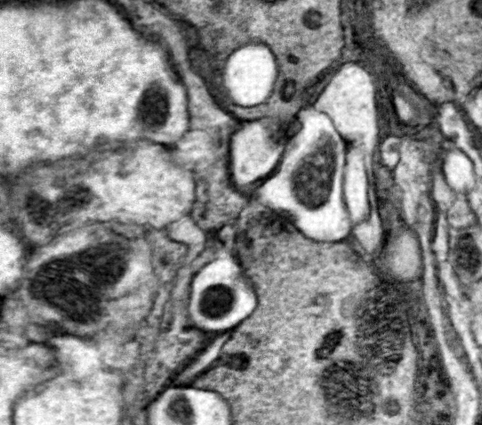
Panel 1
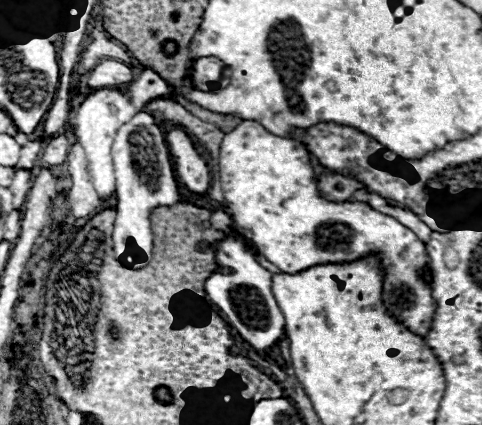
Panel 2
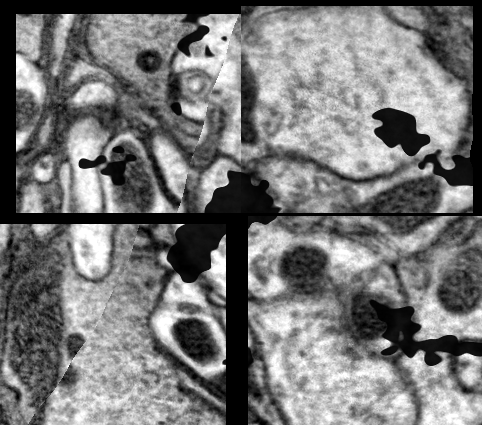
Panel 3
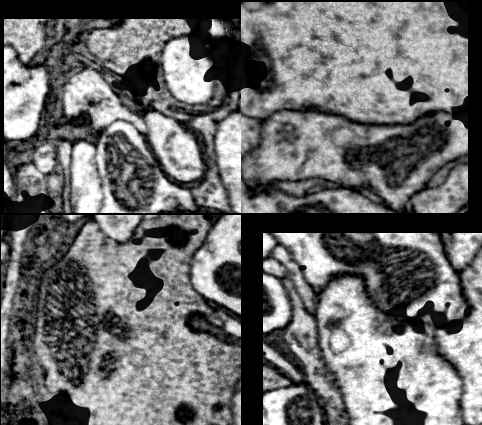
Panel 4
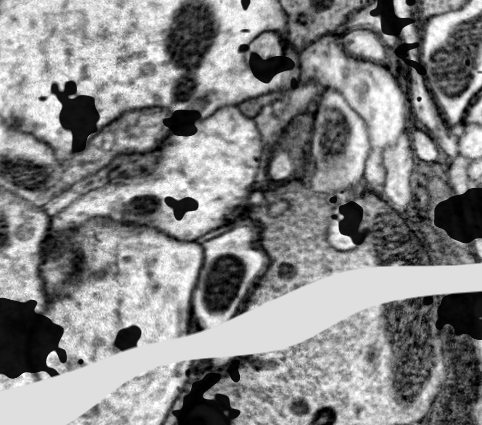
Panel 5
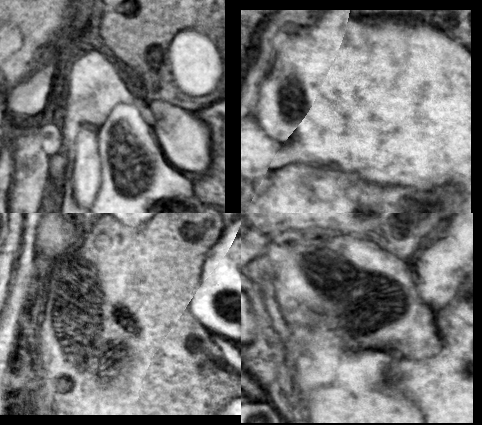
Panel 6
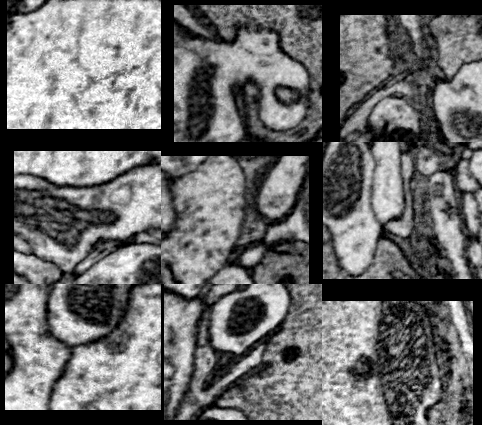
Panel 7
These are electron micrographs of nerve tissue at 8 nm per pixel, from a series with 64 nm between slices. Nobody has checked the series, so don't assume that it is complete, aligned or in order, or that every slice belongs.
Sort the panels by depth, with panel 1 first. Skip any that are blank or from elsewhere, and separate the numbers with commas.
1, 6, 4, 7, 3, 2, 5

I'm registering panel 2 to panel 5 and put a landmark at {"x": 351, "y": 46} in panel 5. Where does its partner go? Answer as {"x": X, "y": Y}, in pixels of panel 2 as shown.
{"x": 124, "y": 73}

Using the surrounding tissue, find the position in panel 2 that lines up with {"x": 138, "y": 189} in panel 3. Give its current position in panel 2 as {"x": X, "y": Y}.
{"x": 150, "y": 174}

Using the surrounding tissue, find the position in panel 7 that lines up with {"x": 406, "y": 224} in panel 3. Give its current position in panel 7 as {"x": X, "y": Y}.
{"x": 59, "y": 234}

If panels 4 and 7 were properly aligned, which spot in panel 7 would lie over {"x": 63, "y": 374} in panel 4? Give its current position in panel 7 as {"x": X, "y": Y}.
{"x": 414, "y": 417}

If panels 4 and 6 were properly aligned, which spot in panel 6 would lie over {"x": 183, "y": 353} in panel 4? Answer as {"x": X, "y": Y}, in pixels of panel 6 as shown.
{"x": 177, "y": 374}

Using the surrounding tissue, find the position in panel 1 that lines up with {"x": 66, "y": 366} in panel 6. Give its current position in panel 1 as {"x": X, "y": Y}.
{"x": 390, "y": 388}

